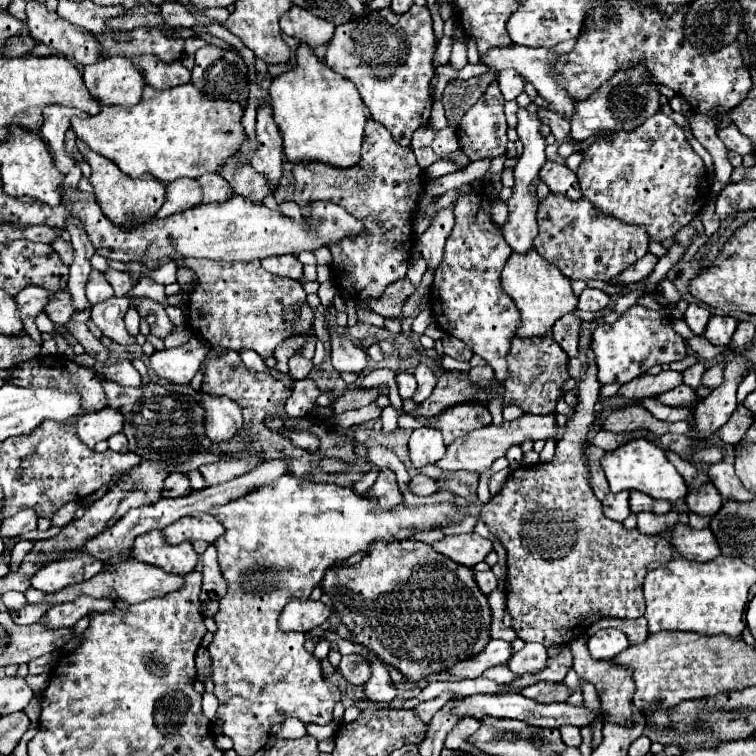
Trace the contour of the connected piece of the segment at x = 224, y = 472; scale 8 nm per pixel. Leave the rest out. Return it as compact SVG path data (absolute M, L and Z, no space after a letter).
M250 455L244 459L230 457L230 459L220 459L216 463L210 463L210 465L200 465L198 471L204 475L206 487L210 487L210 485L232 481L234 477L240 477L240 475L248 473L250 469L254 469L258 463L260 463L258 455Z

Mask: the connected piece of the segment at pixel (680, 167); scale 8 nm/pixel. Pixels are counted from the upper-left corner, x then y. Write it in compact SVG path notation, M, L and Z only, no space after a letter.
M658 111L644 125L630 133L608 133L598 137L586 151L582 151L582 165L576 171L584 199L588 199L600 213L616 217L630 225L644 225L652 241L674 237L686 227L704 207L706 201L706 173L704 163L690 147L684 129L680 129L666 113Z

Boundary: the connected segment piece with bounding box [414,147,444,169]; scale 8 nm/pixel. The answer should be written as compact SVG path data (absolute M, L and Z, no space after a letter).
M422 147L422 149L414 149L414 155L416 155L416 159L418 159L418 165L422 167L422 169L426 169L430 163L434 163L436 159L444 159L444 157L436 157L434 155L434 151L430 149L430 147Z

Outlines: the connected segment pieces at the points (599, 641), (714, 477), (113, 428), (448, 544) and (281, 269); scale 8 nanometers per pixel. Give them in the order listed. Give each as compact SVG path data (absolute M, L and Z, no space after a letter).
M600 629L598 633L594 633L590 639L588 639L588 649L590 649L590 655L592 659L612 659L616 657L618 653L622 653L626 647L628 647L628 639L622 631L618 629Z
M720 461L710 465L708 469L708 477L714 483L714 487L718 489L718 493L722 495L724 501L734 499L734 501L752 501L754 495L744 489L744 485L740 483L738 475L734 473L734 465L728 461Z
M98 411L78 417L74 429L84 445L94 447L98 441L108 439L114 433L120 433L122 425L124 425L124 417L120 415L120 411Z
M478 533L446 535L442 541L432 543L432 547L460 565L474 567L476 563L484 561L486 555L492 551L492 541L486 537L480 537Z
M294 255L268 257L268 259L262 261L262 267L266 271L272 271L274 275L280 275L280 277L290 277L290 279L300 279L302 277L302 263Z

